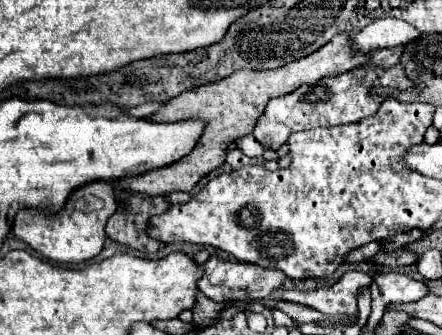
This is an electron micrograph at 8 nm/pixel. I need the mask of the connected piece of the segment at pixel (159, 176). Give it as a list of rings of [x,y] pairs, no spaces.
[[[337,36],[329,44],[325,44],[325,48],[319,48],[317,52],[297,62],[291,62],[287,66],[281,66],[277,70],[263,70],[263,72],[237,70],[223,80],[203,84],[193,90],[185,90],[179,96],[167,100],[155,114],[149,116],[149,120],[151,122],[203,120],[205,128],[195,148],[181,160],[173,162],[171,166],[163,166],[163,168],[157,168],[157,170],[139,174],[139,176],[119,178],[117,184],[127,192],[133,192],[133,194],[137,192],[137,194],[147,194],[147,196],[169,196],[171,192],[177,192],[177,190],[191,192],[193,186],[199,182],[199,178],[203,178],[205,174],[209,174],[211,170],[215,170],[217,166],[225,162],[225,150],[233,140],[253,132],[257,118],[263,114],[265,104],[273,96],[291,94],[303,84],[315,84],[325,76],[337,76],[337,74],[349,72],[357,66],[363,66],[365,62],[367,62],[367,54],[351,52],[351,40],[345,36]]]

